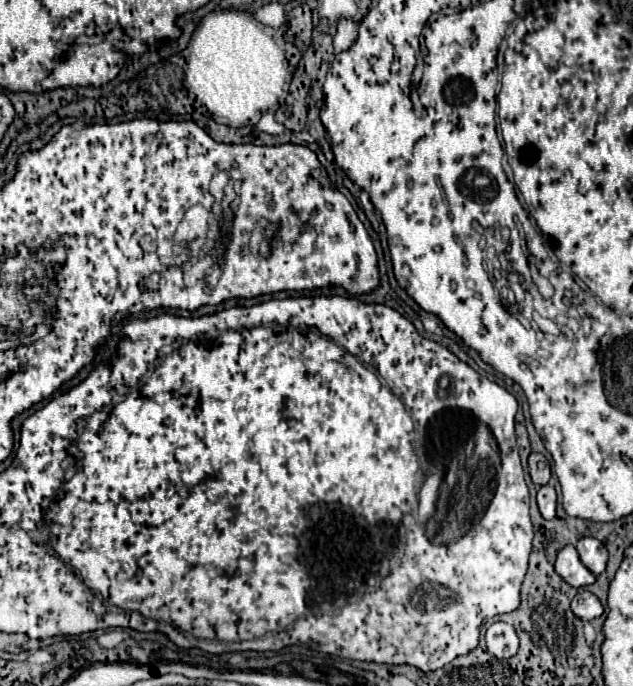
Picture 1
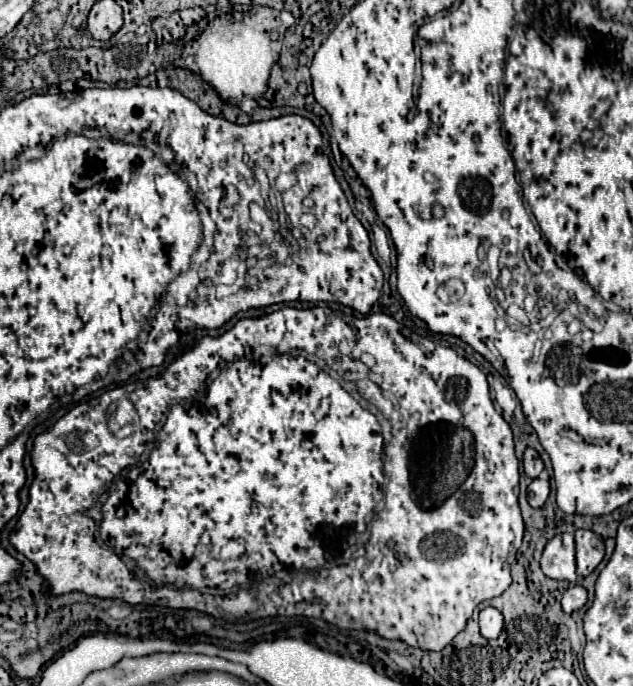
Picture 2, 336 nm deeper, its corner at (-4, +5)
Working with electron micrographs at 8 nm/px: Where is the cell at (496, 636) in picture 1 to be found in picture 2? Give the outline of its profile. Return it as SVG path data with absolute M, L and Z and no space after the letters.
M484 608L480 612L480 634L488 640L496 640L504 630L504 616L496 608Z

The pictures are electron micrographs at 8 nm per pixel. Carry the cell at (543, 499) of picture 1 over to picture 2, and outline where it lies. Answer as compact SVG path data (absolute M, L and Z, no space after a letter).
M534 478L532 484L528 486L528 502L532 508L542 508L546 498L550 494L550 482L542 478Z

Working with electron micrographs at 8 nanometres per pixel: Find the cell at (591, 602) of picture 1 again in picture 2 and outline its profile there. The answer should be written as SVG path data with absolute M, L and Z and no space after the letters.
M574 584L574 586L570 586L570 588L566 590L566 594L564 594L564 598L562 598L562 610L568 612L568 614L572 614L574 610L584 608L586 602L588 602L588 592L586 592L586 588L580 586L580 584Z

